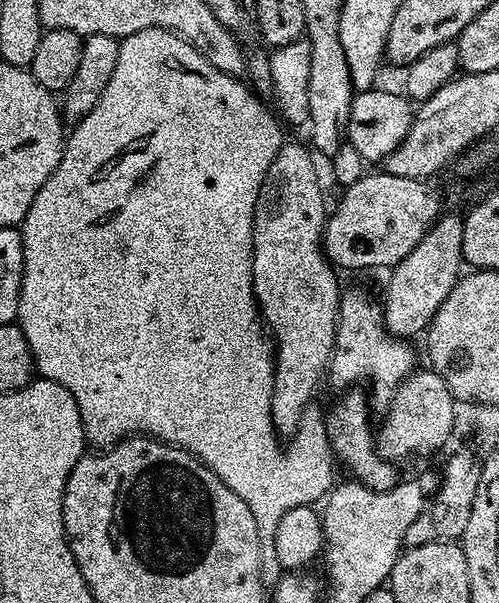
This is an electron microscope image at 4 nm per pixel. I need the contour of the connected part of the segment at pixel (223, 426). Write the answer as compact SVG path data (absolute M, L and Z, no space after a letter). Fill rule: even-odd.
M143 29L120 41L118 63L114 66L114 75L110 75L110 83L106 83L98 103L94 103L94 111L90 111L90 115L86 115L71 126L64 143L64 154L58 163L58 167L54 167L50 179L46 179L46 183L42 183L38 195L34 195L34 203L30 203L30 211L26 211L24 220L18 226L22 235L24 274L22 275L22 299L18 299L16 321L20 326L22 335L26 335L26 343L32 352L32 364L35 372L43 380L57 381L62 387L66 387L66 391L70 391L74 395L82 415L87 444L92 447L111 447L117 441L127 438L129 435L143 435L145 437L154 437L156 440L163 441L169 445L177 445L178 448L184 449L187 453L194 454L205 467L210 471L214 471L214 475L218 475L218 479L222 479L222 483L226 483L226 487L230 487L230 491L234 491L234 495L238 495L238 499L242 499L242 503L246 503L246 507L250 507L250 515L254 515L254 523L258 523L260 571L264 575L265 582L275 583L282 576L278 555L274 551L274 531L278 531L278 522L282 519L282 515L286 515L286 511L290 511L293 507L302 507L303 505L315 506L317 504L316 501L320 503L325 500L329 490L334 485L334 479L332 479L334 454L332 444L328 438L326 413L325 410L319 409L319 404L313 403L304 408L304 418L300 420L300 426L296 428L295 433L292 434L290 440L285 444L289 445L285 447L284 453L280 450L281 438L272 425L272 392L274 391L276 358L274 356L273 342L266 336L266 325L260 316L256 290L252 284L252 232L254 231L254 207L258 203L258 191L266 179L266 171L270 171L270 163L274 163L281 145L285 144L286 137L284 137L283 131L280 130L281 122L278 120L277 114L271 108L268 110L250 90L244 89L244 83L243 80L232 77L229 73L223 73L218 67L211 65L191 43L176 36L171 29Z

